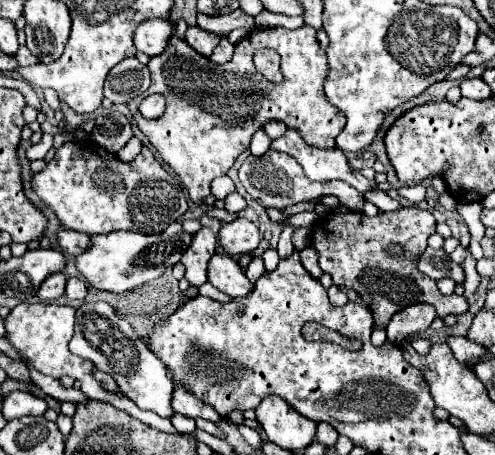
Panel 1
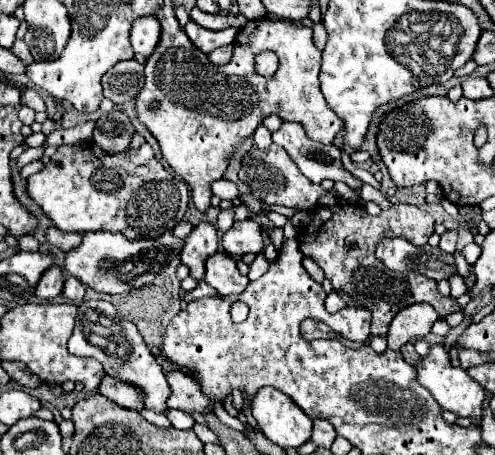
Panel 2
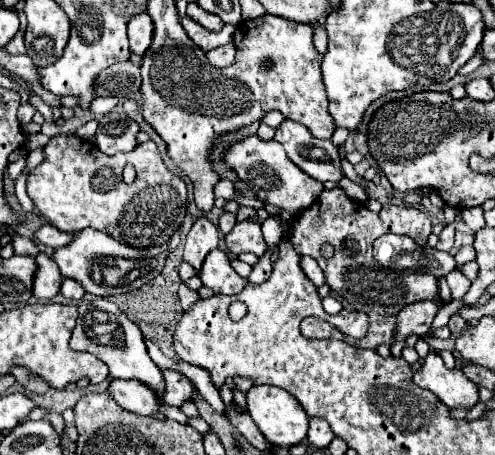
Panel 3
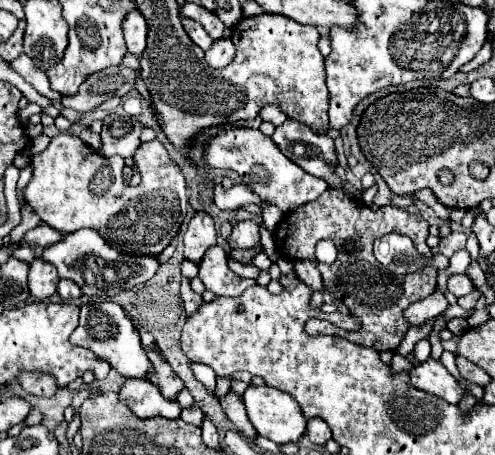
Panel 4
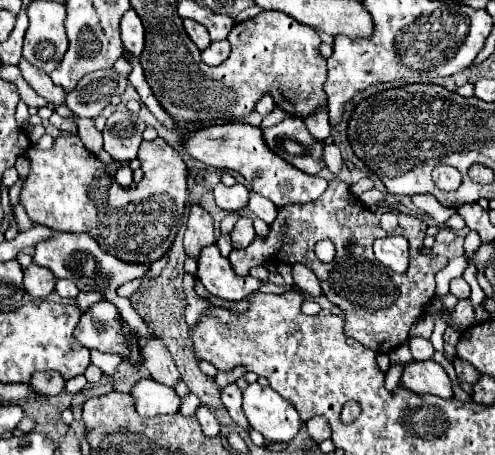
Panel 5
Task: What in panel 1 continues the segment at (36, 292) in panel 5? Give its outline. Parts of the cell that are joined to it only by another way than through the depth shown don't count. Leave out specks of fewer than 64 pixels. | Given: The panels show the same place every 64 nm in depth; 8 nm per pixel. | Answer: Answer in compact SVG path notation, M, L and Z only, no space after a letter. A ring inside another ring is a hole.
M58 272L56 276L50 276L50 280L44 280L44 284L38 290L38 296L42 300L56 300L64 294L64 288L66 288L66 276Z

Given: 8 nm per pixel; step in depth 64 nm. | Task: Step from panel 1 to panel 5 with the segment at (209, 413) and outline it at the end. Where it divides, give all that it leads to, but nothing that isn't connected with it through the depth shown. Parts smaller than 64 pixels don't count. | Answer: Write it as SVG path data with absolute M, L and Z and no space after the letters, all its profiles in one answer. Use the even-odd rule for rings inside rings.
M152 336L144 344L142 352L144 352L144 366L150 370L150 378L174 388L180 374L174 366L172 356L168 356L168 348L164 348L164 342L160 338Z

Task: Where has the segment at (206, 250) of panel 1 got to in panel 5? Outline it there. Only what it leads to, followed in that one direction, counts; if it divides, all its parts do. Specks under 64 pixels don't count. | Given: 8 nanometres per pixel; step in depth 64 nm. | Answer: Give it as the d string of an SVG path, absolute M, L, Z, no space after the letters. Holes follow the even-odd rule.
M198 204L192 206L190 210L190 218L188 218L188 224L186 224L186 234L184 234L184 248L186 248L186 254L190 258L196 258L200 256L202 248L214 244L216 238L214 238L214 226L212 226L212 216Z

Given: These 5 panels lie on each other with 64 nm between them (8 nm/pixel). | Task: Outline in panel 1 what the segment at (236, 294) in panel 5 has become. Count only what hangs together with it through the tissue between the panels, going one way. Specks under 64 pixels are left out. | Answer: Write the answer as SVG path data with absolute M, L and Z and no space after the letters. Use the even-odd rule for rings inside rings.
M214 254L208 264L208 280L212 286L216 286L220 292L240 298L246 296L254 284L244 276L242 268L234 258L228 254Z

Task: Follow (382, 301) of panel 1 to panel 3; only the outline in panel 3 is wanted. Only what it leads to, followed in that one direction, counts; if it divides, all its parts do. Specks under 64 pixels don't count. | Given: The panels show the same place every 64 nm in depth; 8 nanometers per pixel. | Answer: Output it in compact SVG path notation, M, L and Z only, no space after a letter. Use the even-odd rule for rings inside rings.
M332 188L324 190L316 204L312 204L308 210L304 210L292 220L288 234L300 256L312 256L320 264L332 292L346 298L354 310L368 314L368 334L360 340L348 338L348 342L358 348L376 348L378 344L392 344L392 324L396 324L396 314L406 304L414 304L420 300L434 300L442 304L438 296L438 280L432 274L394 274L382 268L372 258L372 242L380 234L406 234L416 240L418 246L426 246L426 240L432 234L432 220L418 208L408 208L404 204L382 206L382 210L374 214L364 204L350 200L342 188ZM324 244L330 244L334 248L332 258L322 258Z

